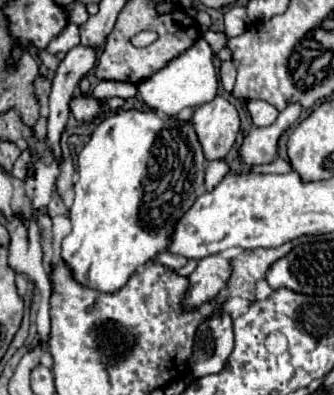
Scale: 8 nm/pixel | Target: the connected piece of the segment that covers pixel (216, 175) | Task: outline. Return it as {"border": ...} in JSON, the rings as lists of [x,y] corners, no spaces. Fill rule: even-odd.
{"border":[[[210,160],[208,168],[206,168],[206,180],[204,180],[204,188],[210,190],[214,188],[226,174],[228,174],[230,166],[226,164],[226,160]]]}

